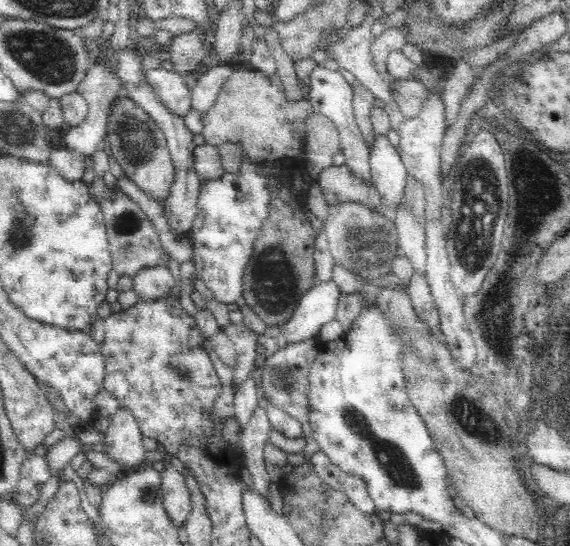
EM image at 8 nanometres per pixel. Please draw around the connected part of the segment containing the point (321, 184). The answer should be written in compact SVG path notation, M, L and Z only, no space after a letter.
M343 164L322 168L315 179L326 208L332 209L341 204L354 203L366 208L380 207L380 198L374 187L370 189L352 175Z

